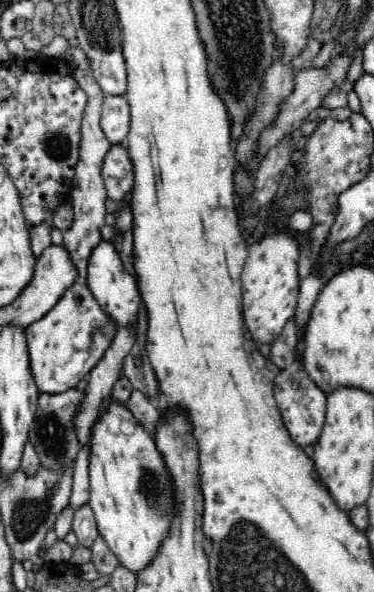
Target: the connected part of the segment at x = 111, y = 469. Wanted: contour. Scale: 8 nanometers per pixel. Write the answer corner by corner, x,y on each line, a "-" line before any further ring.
112,398
106,411
102,411
92,425
90,451
88,451
88,479
90,479
89,504
96,516
99,533
104,536
114,554
120,558
128,570
136,573
143,568
149,558
155,553
160,540
164,537
169,524
169,510
172,510
172,500
169,499
169,481
165,475
163,459
155,448
153,434
140,424
126,406

